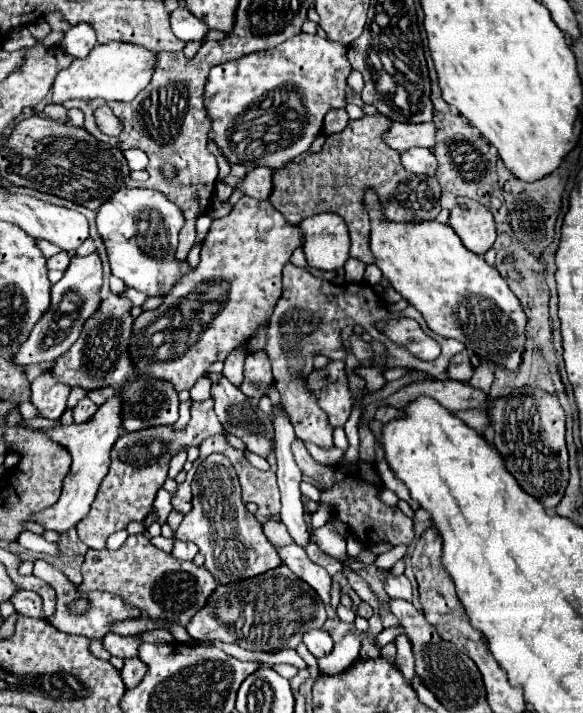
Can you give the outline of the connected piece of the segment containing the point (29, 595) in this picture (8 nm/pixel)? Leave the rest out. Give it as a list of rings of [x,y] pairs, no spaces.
[[[21,590],[11,598],[11,604],[15,606],[15,610],[23,616],[31,616],[31,618],[45,618],[43,614],[43,600],[39,594],[35,592],[27,592]]]

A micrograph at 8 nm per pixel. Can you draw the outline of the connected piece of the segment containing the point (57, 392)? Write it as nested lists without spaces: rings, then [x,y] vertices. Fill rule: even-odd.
[[[47,370],[31,384],[31,404],[37,408],[37,414],[41,418],[59,420],[65,412],[69,392],[71,390],[65,384],[59,384],[55,376],[51,376],[51,372]]]

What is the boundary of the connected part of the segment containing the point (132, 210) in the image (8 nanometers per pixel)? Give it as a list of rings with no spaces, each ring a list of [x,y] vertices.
[[[119,188],[97,210],[95,224],[107,250],[111,272],[129,288],[151,296],[167,294],[183,274],[191,272],[187,262],[175,260],[177,236],[185,224],[185,216],[181,208],[169,202],[161,192],[145,188]]]

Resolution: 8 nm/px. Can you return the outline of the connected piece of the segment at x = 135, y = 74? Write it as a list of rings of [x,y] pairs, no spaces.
[[[107,42],[93,48],[83,60],[73,60],[69,68],[61,70],[53,84],[53,102],[65,102],[67,98],[103,98],[103,100],[133,100],[143,90],[155,70],[157,54],[145,46],[131,42]]]

